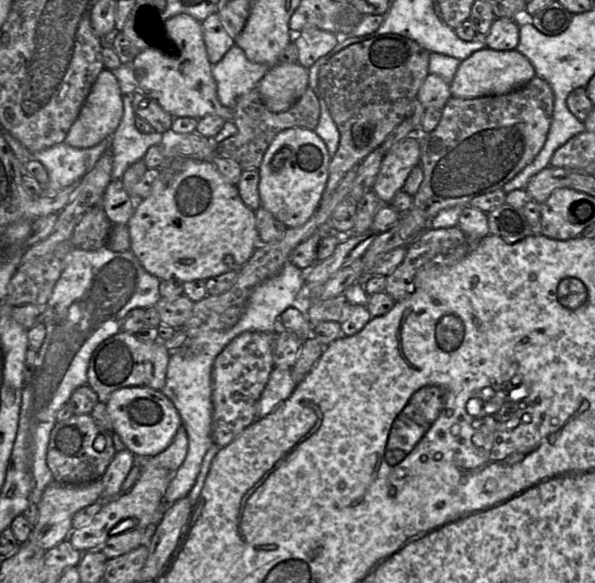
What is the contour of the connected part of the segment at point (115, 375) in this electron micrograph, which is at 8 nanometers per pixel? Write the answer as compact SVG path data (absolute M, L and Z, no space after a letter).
M120 331L103 341L93 352L88 370L87 385L106 404L112 392L124 387L151 388L161 391L166 383L170 351L159 341L142 342L134 334Z

